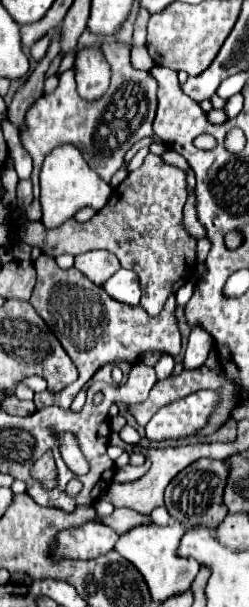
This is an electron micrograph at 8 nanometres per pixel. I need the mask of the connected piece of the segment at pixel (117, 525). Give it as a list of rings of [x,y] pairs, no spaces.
[[[116,508],[110,516],[96,516],[96,522],[102,522],[106,526],[110,526],[116,534],[126,534],[126,530],[130,530],[132,526],[144,524],[144,522],[152,522],[148,516],[142,514],[134,514],[134,510],[126,510],[126,508]]]

